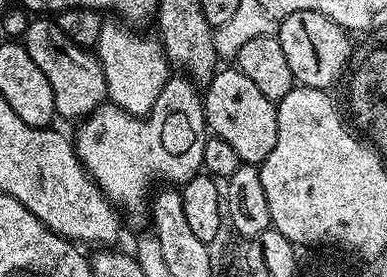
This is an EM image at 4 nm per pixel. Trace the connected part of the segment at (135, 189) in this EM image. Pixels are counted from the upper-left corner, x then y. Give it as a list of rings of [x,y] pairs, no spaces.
[[[184,74],[169,75],[166,86],[162,86],[162,94],[158,94],[158,102],[154,102],[152,111],[147,116],[132,116],[117,104],[105,102],[89,116],[83,117],[78,127],[80,129],[74,135],[74,143],[84,168],[117,209],[125,213],[128,211],[132,216],[140,216],[143,212],[145,215],[149,211],[150,197],[154,192],[152,183],[155,180],[169,180],[169,185],[182,186],[190,178],[201,175],[204,166],[202,154],[210,135],[201,93],[197,85]]]

